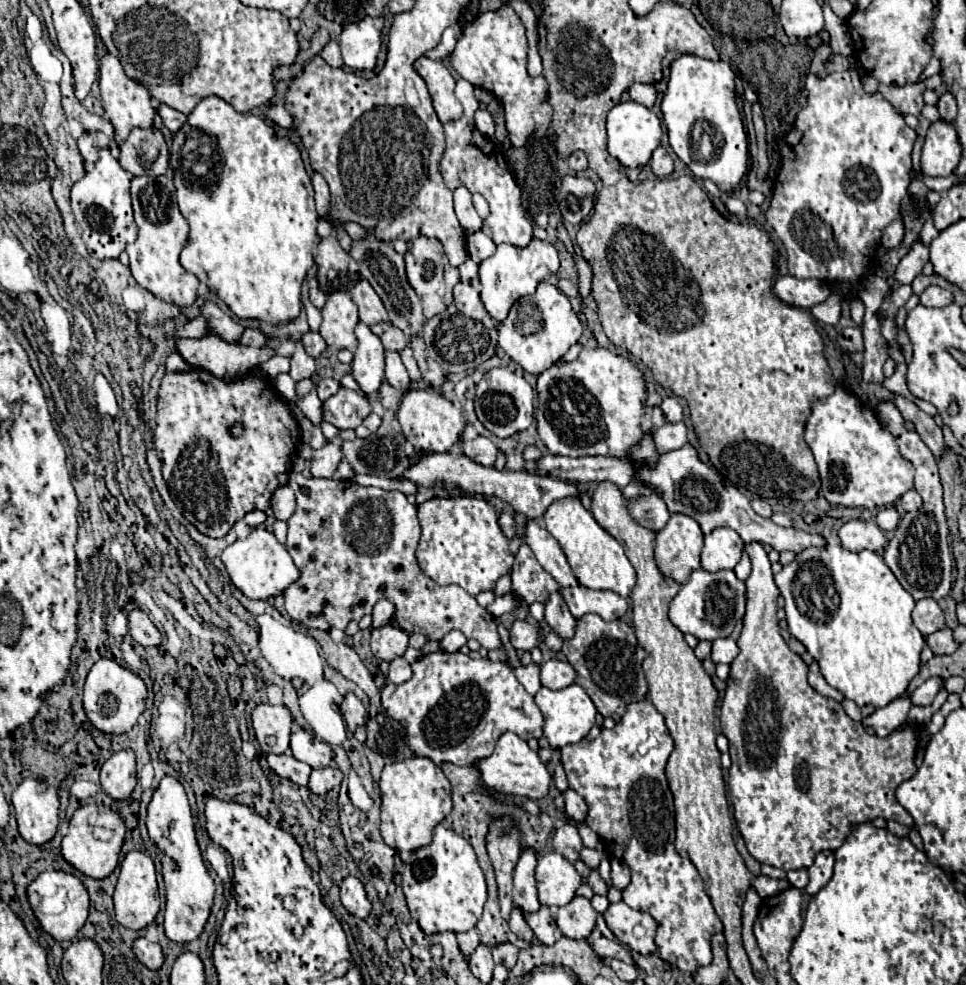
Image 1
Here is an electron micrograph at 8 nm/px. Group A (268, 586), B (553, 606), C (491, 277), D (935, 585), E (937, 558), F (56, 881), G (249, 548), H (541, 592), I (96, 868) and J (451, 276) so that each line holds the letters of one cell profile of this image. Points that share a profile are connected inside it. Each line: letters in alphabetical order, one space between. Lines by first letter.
A G
B
C
D E
F
H
I
J

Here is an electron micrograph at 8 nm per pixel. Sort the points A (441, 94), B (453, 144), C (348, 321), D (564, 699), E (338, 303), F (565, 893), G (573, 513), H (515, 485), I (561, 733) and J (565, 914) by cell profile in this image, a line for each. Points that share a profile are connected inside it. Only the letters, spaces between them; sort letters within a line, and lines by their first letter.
A
B
C E
D I
F
G
H
J

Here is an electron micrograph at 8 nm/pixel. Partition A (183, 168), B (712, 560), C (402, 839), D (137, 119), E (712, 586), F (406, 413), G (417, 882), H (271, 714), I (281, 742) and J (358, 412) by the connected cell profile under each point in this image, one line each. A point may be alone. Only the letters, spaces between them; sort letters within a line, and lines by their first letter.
A
B
C
D
E
F
G
H I
J

